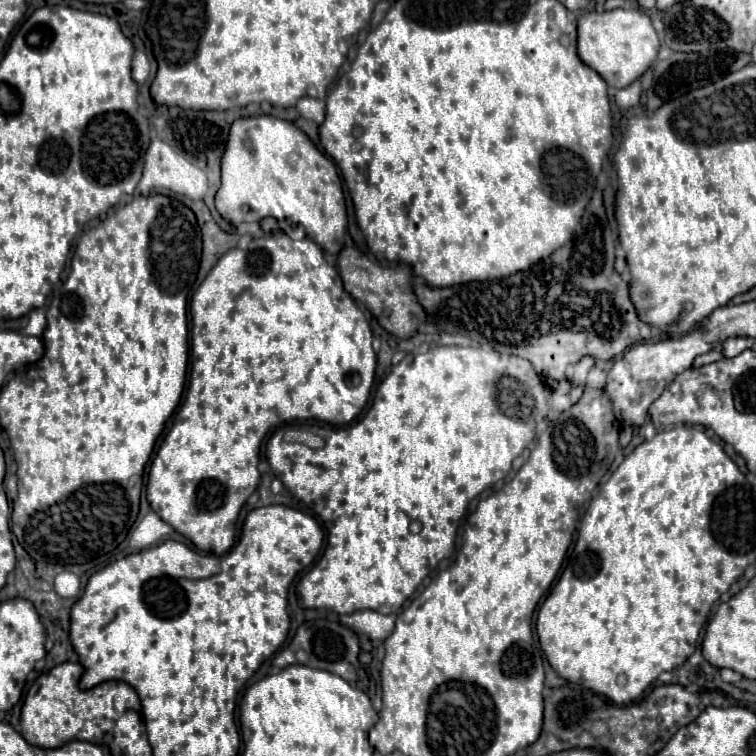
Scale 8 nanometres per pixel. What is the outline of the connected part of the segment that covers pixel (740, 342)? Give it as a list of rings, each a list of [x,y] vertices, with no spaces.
[[[728,338],[722,346],[724,346],[724,356],[732,358],[732,356],[738,356],[740,352],[744,352],[746,348],[752,348],[754,338]]]

